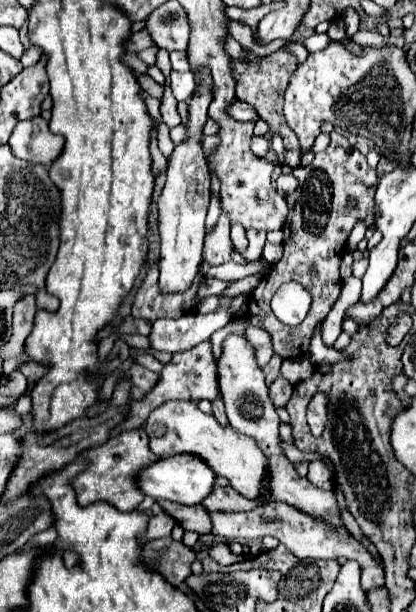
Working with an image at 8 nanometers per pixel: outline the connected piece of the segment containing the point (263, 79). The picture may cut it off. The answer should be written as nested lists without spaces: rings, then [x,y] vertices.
[[[278,49],[278,51],[274,51],[272,55],[266,55],[266,57],[256,57],[256,55],[252,55],[252,51],[246,51],[244,61],[234,61],[232,59],[232,75],[236,79],[236,99],[246,101],[248,105],[252,105],[256,109],[258,117],[264,119],[270,125],[270,133],[280,133],[282,135],[286,149],[300,149],[298,138],[286,126],[282,112],[286,83],[290,81],[290,75],[296,71],[296,67],[298,67],[296,57],[290,55],[284,49]]]

